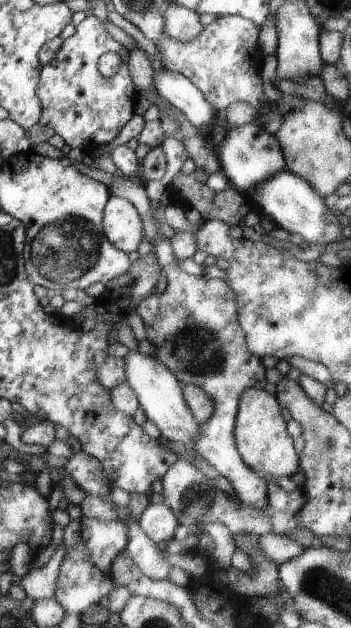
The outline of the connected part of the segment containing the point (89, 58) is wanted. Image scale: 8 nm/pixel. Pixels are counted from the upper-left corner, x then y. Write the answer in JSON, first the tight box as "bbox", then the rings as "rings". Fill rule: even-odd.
{"bbox":[27,16,142,151],"rings":[[[96,16],[86,17],[78,26],[75,27],[75,32],[72,36],[64,39],[60,49],[56,52],[56,56],[51,62],[44,65],[42,67],[42,72],[40,74],[40,85],[38,85],[38,92],[40,93],[41,99],[41,120],[37,125],[34,125],[32,128],[29,128],[27,131],[27,137],[30,141],[30,150],[32,145],[40,144],[40,142],[46,142],[48,138],[52,138],[52,136],[60,136],[62,140],[64,140],[65,144],[68,144],[70,148],[82,148],[85,151],[89,149],[95,148],[97,146],[104,146],[104,144],[110,144],[110,142],[114,142],[114,138],[118,138],[118,134],[122,134],[122,130],[126,130],[126,126],[130,126],[130,122],[134,122],[134,114],[138,114],[138,102],[142,102],[142,89],[136,83],[132,74],[130,74],[130,70],[127,67],[127,62],[125,58],[127,57],[127,50],[124,48],[118,41],[112,39],[112,36],[104,30],[104,26],[102,26],[102,22],[96,18]],[[106,53],[114,53],[119,54],[122,58],[121,67],[116,71],[116,74],[113,74],[111,77],[102,76],[102,73],[98,70],[98,59]]]}

